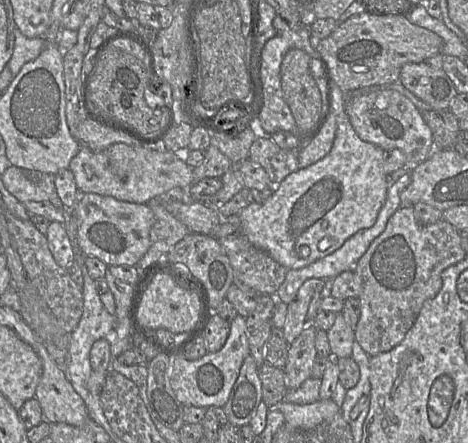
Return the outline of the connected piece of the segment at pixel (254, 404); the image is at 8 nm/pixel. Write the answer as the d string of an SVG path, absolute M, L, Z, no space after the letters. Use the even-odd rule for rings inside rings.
M251 355L245 358L238 378L223 407L228 422L235 426L241 427L249 424L262 401L262 382L258 374L258 367Z

